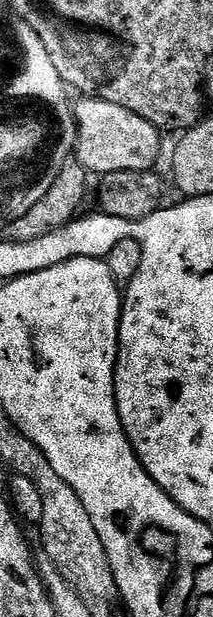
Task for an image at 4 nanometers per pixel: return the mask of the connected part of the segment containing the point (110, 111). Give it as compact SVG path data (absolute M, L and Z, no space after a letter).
M83 99L80 105L78 102L74 106L74 114L78 136L73 149L78 164L88 174L145 173L156 168L161 133L153 127L153 123L141 119L141 115L125 111L125 107L117 107L117 103L98 99Z

